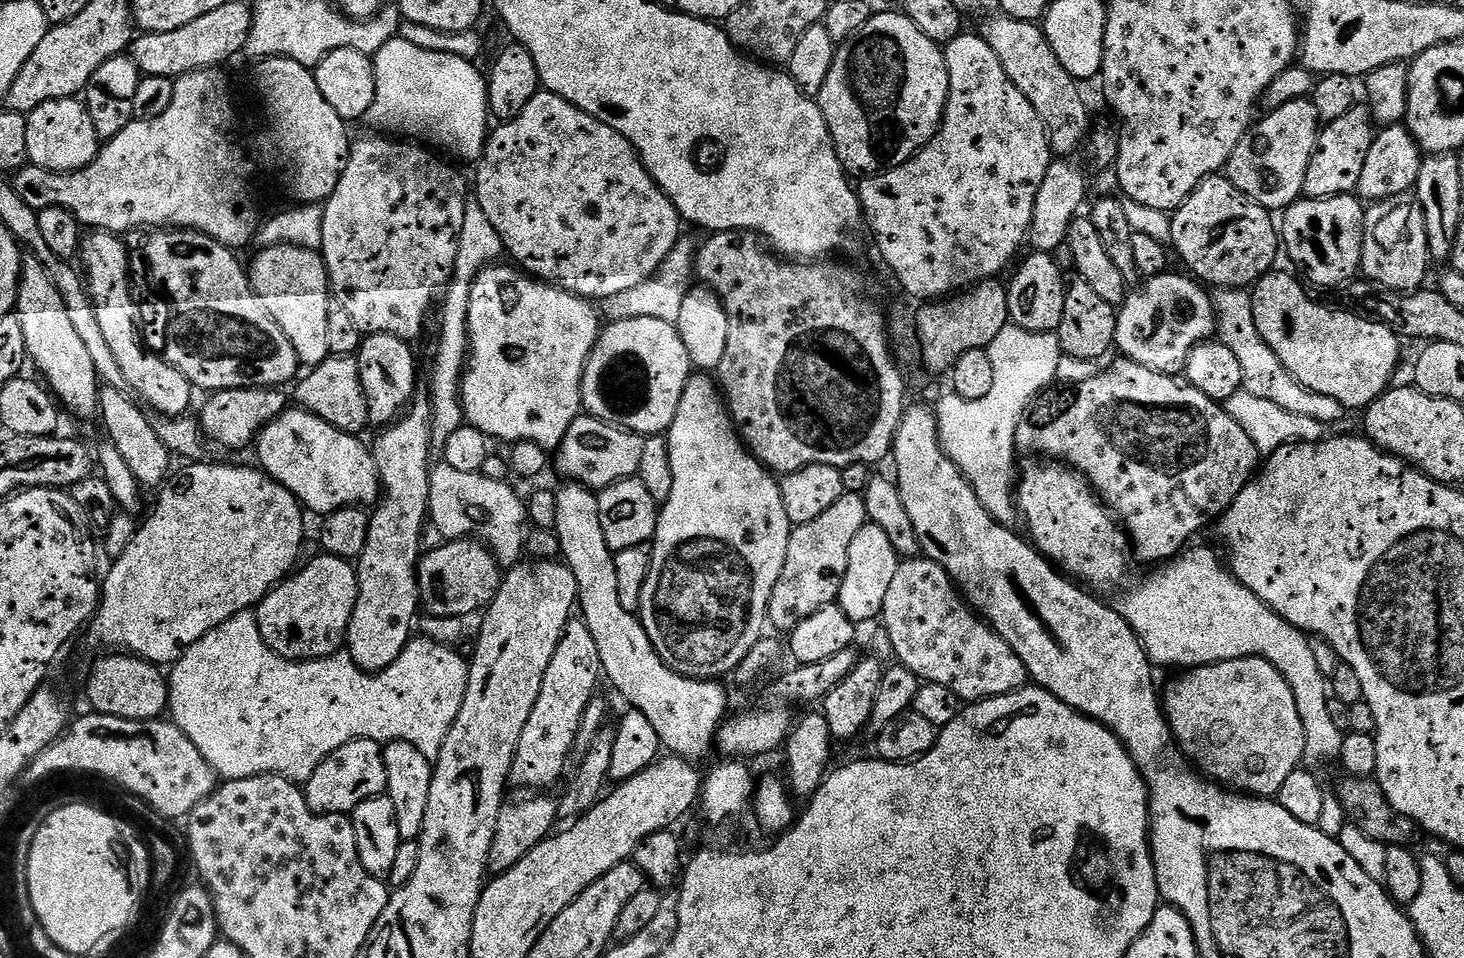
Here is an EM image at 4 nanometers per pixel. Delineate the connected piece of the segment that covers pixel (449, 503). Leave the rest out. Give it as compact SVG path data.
M440 462L430 472L428 514L430 524L444 535L445 541L471 538L487 544L501 561L515 561L523 553L526 535L526 504L511 488L511 483L486 478L483 472L466 474L454 466Z

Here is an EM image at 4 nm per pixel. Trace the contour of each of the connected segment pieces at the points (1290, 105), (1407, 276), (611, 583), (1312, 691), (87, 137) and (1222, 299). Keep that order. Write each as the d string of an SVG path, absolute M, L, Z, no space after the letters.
M1311 99L1286 102L1263 118L1257 119L1242 142L1234 146L1226 175L1241 194L1249 196L1256 204L1269 210L1283 210L1301 199L1306 170L1322 131L1322 121Z
M1408 194L1373 203L1367 209L1364 225L1364 245L1360 259L1363 275L1371 283L1388 288L1391 292L1414 292L1425 287L1428 264L1426 218L1420 203Z
M568 482L563 486L564 489L556 492L558 518L554 533L560 543L563 563L567 564L568 569L574 574L578 612L584 625L590 630L595 645L598 646L603 675L632 703L629 705L635 711L646 716L650 726L654 726L654 730L658 732L661 745L669 753L700 762L708 751L713 751L717 731L729 711L728 696L724 693L723 683L715 680L691 680L688 676L679 676L673 668L665 666L662 658L652 648L650 638L640 625L639 619L633 613L622 610L622 602L618 599L618 573L614 570L616 558L606 546L606 540L602 538L602 526L598 522L597 493L591 488L585 488L583 484Z
M1189 547L1183 554L1175 557L1171 562L1165 563L1163 566L1157 567L1153 576L1148 576L1141 582L1137 588L1132 588L1124 596L1124 601L1118 604L1118 611L1123 616L1124 621L1134 630L1136 637L1140 639L1144 646L1144 653L1152 661L1153 665L1160 666L1165 664L1166 667L1180 668L1179 670L1187 670L1189 668L1201 668L1203 664L1217 664L1218 662L1226 662L1227 660L1237 660L1238 658L1250 658L1257 656L1266 662L1270 662L1270 666L1274 666L1274 670L1278 670L1278 674L1282 674L1282 678L1286 678L1286 682L1290 682L1290 690L1294 690L1294 702L1298 702L1298 718L1302 718L1302 726L1306 734L1306 746L1304 747L1303 767L1309 770L1320 770L1323 764L1339 761L1340 751L1342 750L1342 742L1345 733L1340 732L1340 728L1336 725L1336 720L1332 717L1332 708L1328 705L1330 701L1330 684L1329 681L1318 670L1316 659L1314 659L1313 651L1310 650L1309 637L1301 632L1299 628L1294 627L1290 622L1286 622L1281 618L1273 608L1268 608L1260 599L1250 590L1246 590L1246 586L1242 586L1232 575L1231 571L1211 552L1208 548L1192 548Z
M79 99L42 102L38 110L27 113L26 150L28 164L47 172L77 172L96 160L102 141L90 122L90 114Z
M1226 288L1217 291L1214 296L1216 306L1216 330L1215 335L1220 343L1225 344L1238 358L1242 365L1243 391L1256 395L1258 398L1267 398L1270 402L1282 406L1282 410L1290 410L1290 414L1306 414L1306 418L1314 418L1314 422L1322 422L1326 426L1332 426L1346 416L1346 410L1334 398L1326 394L1314 394L1302 382L1295 380L1278 362L1278 354L1262 342L1262 334L1258 334L1258 326L1254 326L1254 306L1252 305L1251 291L1243 288Z

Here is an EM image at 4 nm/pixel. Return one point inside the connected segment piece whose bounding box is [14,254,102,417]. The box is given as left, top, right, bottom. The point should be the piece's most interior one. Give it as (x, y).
(50, 340)

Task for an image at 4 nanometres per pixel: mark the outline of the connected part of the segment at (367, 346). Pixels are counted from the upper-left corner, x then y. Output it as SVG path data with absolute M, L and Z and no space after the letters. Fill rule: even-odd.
M390 334L365 335L354 359L360 371L369 425L387 426L396 423L413 403L416 392L416 356L409 341Z

